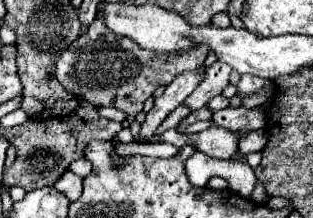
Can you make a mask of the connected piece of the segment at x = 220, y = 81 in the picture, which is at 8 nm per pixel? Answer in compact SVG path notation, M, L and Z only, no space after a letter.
M216 60L212 66L206 68L206 78L204 82L184 100L184 106L190 108L190 112L194 110L200 110L202 106L206 106L214 96L218 96L224 86L228 84L228 76L230 76L230 70L228 64Z

